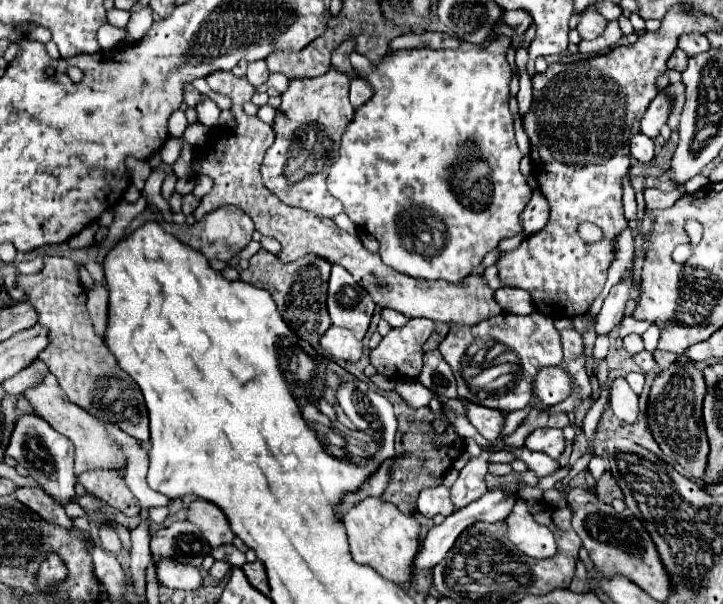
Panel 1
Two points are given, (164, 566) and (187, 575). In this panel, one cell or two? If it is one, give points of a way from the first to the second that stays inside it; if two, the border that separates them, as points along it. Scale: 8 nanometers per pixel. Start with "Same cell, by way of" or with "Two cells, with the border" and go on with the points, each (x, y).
Same cell, by way of (176, 573)

